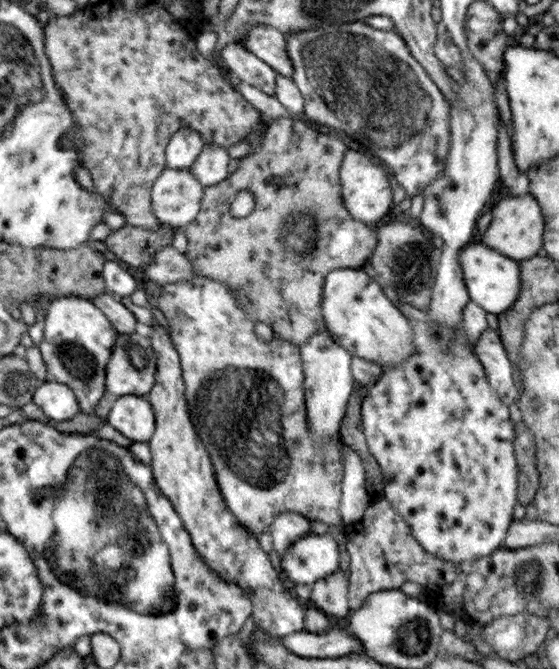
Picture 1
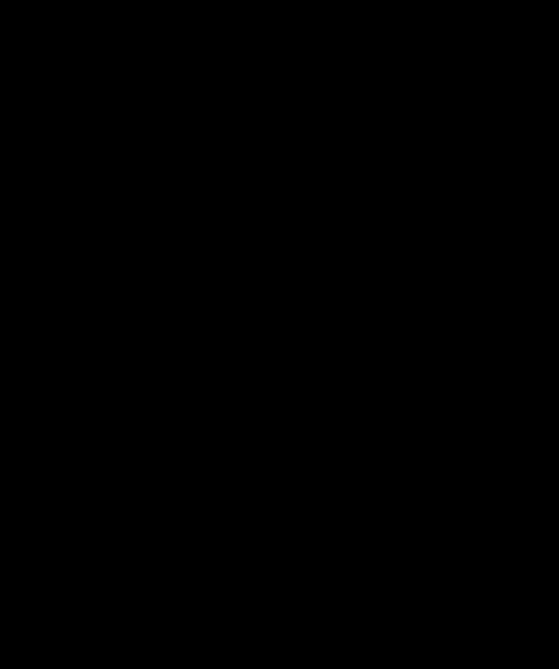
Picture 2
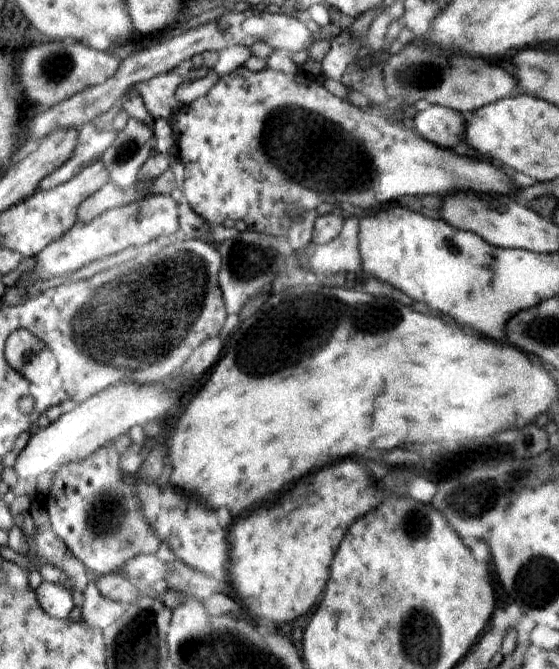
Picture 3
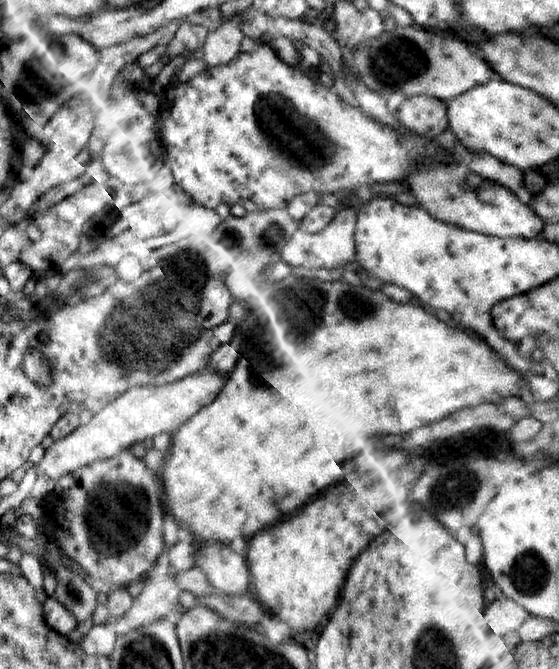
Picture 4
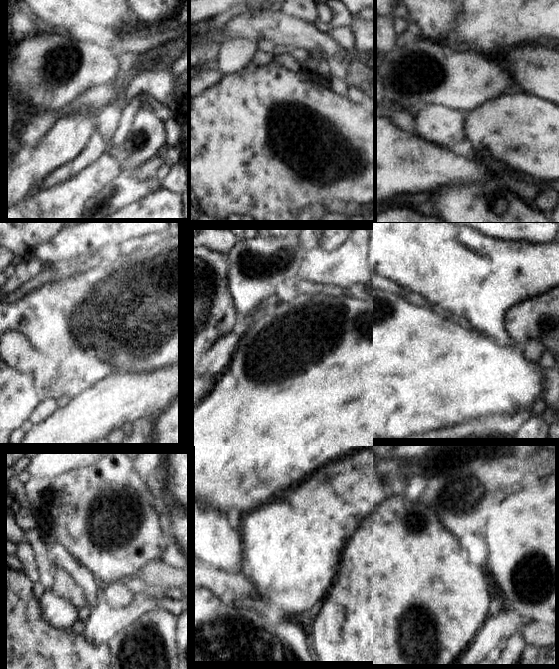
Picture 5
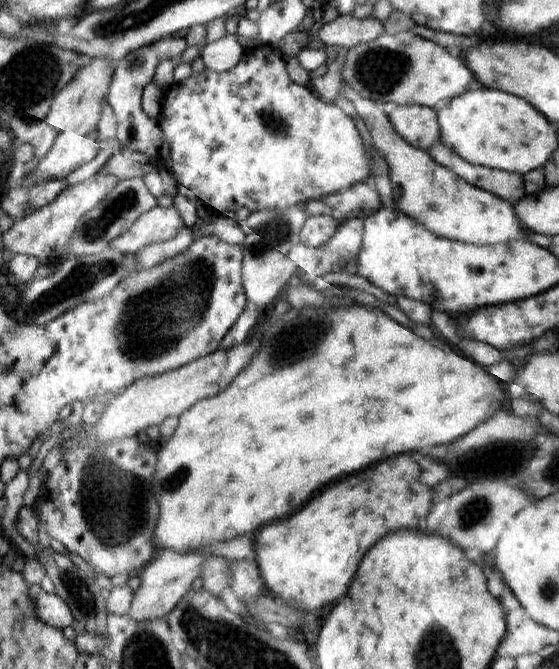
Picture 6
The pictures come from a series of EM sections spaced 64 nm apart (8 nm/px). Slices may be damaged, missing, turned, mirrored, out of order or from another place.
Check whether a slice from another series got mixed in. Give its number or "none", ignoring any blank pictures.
1

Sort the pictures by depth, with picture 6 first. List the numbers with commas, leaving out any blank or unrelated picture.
6, 4, 5, 3

